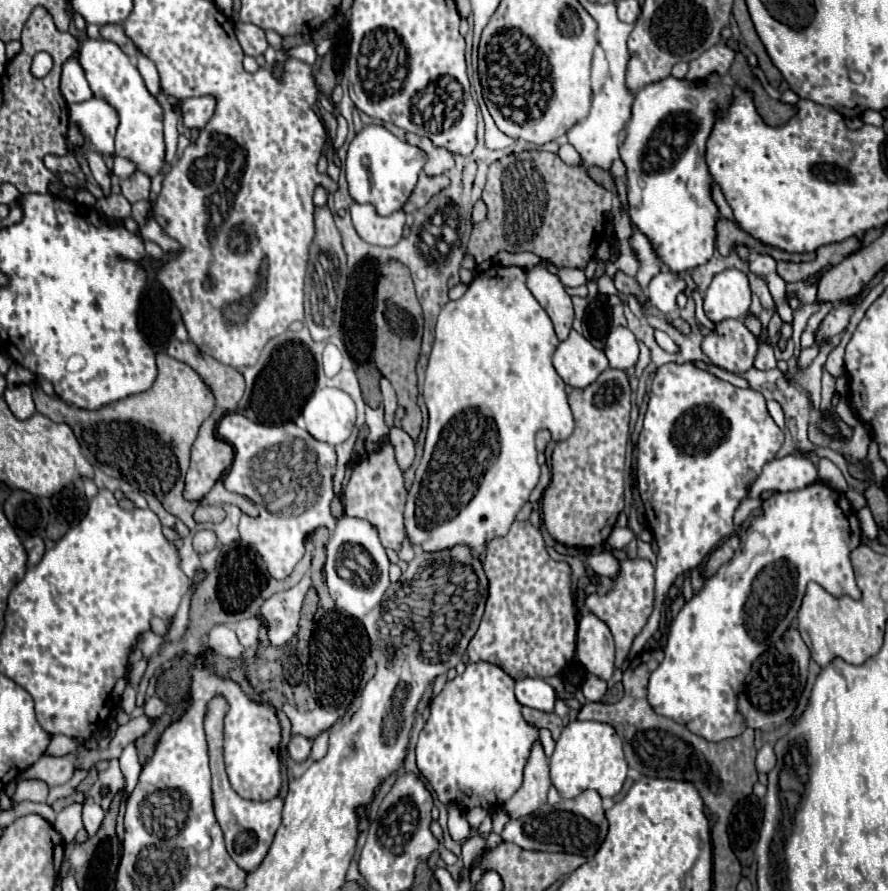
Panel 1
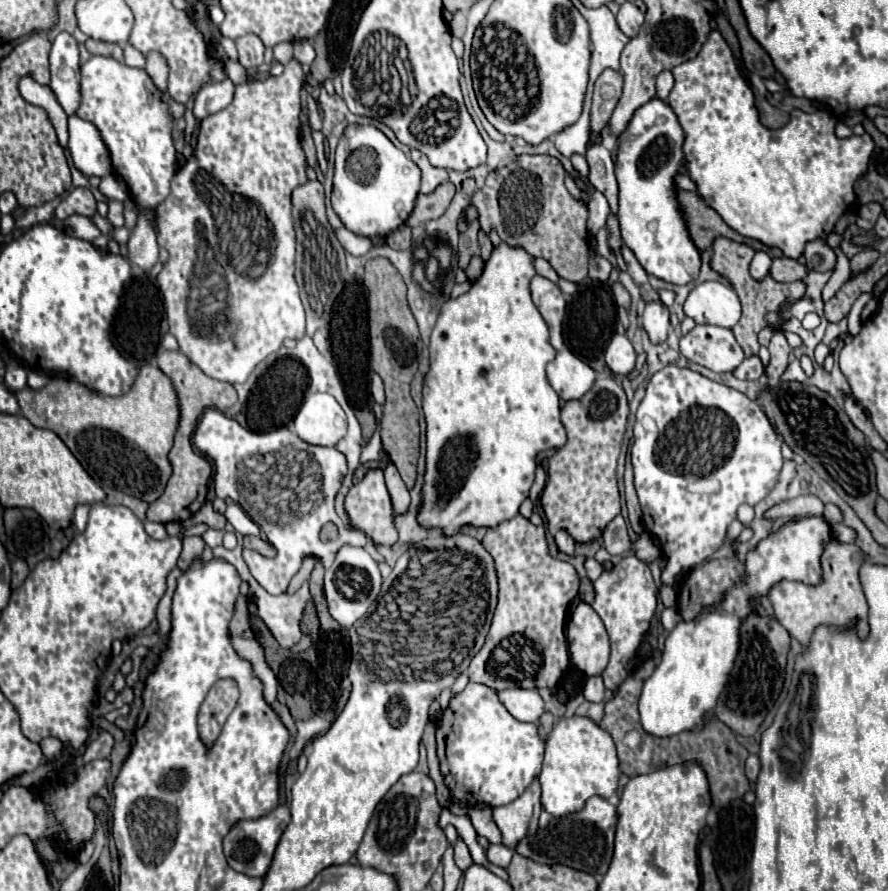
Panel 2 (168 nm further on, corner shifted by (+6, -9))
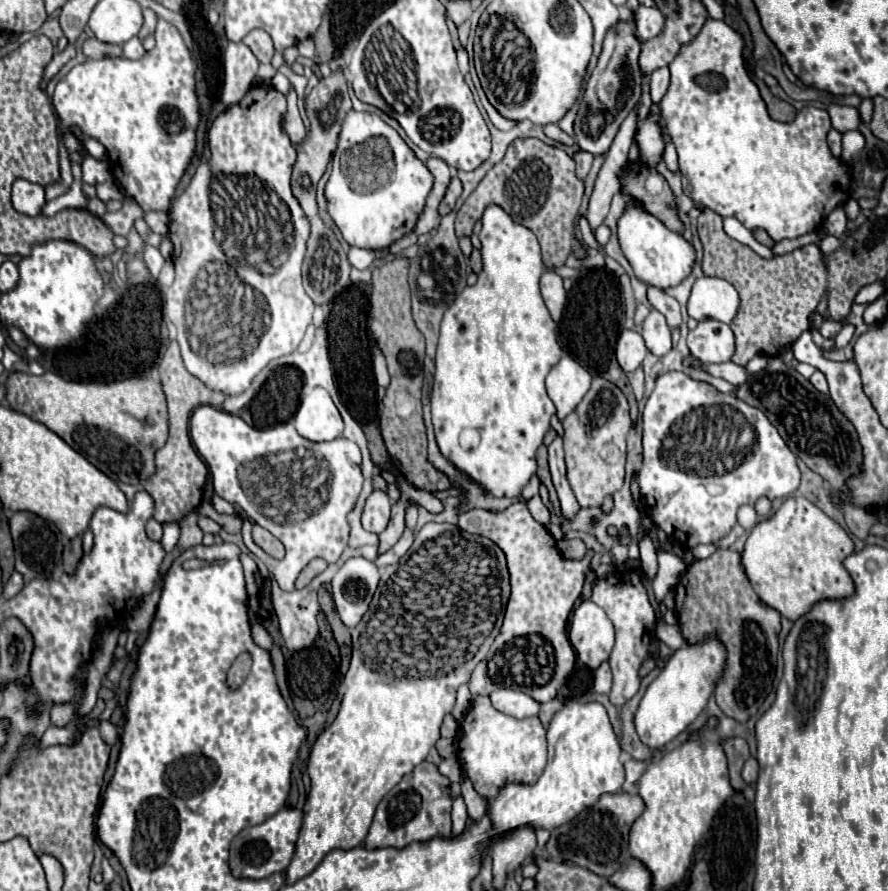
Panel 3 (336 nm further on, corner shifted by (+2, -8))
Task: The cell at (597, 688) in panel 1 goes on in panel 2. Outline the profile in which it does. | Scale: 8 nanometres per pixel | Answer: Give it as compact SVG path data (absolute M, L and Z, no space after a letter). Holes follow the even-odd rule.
M601 676L589 678L587 684L585 684L585 688L583 688L583 696L589 702L601 702L603 700L603 692L605 692L605 686L603 686Z

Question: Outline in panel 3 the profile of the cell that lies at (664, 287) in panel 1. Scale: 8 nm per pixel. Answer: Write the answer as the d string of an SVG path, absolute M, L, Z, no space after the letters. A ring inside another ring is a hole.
M655 309L643 321L641 337L645 339L647 349L657 357L663 357L671 351L671 329L669 329L665 317Z

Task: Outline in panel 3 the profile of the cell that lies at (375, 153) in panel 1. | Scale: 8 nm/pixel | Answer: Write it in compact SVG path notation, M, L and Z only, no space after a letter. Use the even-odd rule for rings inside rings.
M353 109L347 111L333 153L333 169L325 185L325 199L327 213L349 247L381 251L411 233L425 209L433 181L435 177L425 163L417 159L399 133L379 115Z

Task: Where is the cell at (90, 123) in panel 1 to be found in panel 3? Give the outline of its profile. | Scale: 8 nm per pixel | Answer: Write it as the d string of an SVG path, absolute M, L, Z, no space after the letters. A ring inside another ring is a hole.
M87 155L83 159L83 183L99 185L99 183L103 183L107 179L111 179L109 165L105 161L97 161L91 155Z

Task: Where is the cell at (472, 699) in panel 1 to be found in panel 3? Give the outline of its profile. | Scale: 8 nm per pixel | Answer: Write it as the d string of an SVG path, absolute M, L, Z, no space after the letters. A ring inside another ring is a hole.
M475 697L461 727L459 757L475 791L485 799L495 797L505 783L535 783L543 773L547 763L547 741L545 727L537 717L519 721L499 713L489 697Z

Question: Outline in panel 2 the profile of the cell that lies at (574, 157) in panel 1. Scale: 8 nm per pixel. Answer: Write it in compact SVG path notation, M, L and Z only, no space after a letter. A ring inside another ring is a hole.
M569 174L569 176L575 180L577 188L583 188L583 192L587 192L587 196L589 196L589 202L587 202L587 206L589 206L589 222L587 222L587 226L589 226L589 232L595 236L601 228L607 226L609 204L607 204L605 196L603 196L599 190L591 188L591 186L589 186L587 182L583 182L579 176L573 176L573 174Z

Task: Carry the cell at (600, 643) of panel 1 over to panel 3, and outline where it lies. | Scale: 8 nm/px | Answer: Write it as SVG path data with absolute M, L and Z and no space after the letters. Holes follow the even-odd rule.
M585 599L573 611L569 641L575 647L579 661L591 669L597 669L609 659L613 649L613 623L607 619L601 607Z

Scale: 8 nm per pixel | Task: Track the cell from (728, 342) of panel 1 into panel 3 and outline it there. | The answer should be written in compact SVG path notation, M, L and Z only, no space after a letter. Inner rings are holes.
M705 319L687 335L689 351L703 363L729 361L735 351L735 337L729 325Z

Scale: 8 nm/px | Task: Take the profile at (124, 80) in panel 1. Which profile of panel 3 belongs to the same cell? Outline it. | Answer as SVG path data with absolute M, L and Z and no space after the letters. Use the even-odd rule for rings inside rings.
M165 19L159 21L155 33L157 45L143 55L143 59L125 59L125 57L105 57L105 59L87 59L85 63L75 65L55 87L53 109L59 119L59 131L63 133L63 145L69 153L71 171L77 183L81 183L81 163L85 159L85 145L79 141L71 129L79 127L83 135L97 139L105 145L111 159L111 173L125 191L127 197L135 199L143 211L167 211L169 201L175 193L177 183L191 165L195 153L195 137L201 119L201 105L195 91L195 71L197 63L183 41L179 29Z

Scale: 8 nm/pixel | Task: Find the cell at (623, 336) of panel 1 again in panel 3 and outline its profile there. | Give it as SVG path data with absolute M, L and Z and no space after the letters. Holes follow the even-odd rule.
M623 329L621 337L617 341L615 355L617 355L617 361L623 371L627 371L627 373L635 371L647 355L647 347L643 343L643 337L633 329Z

